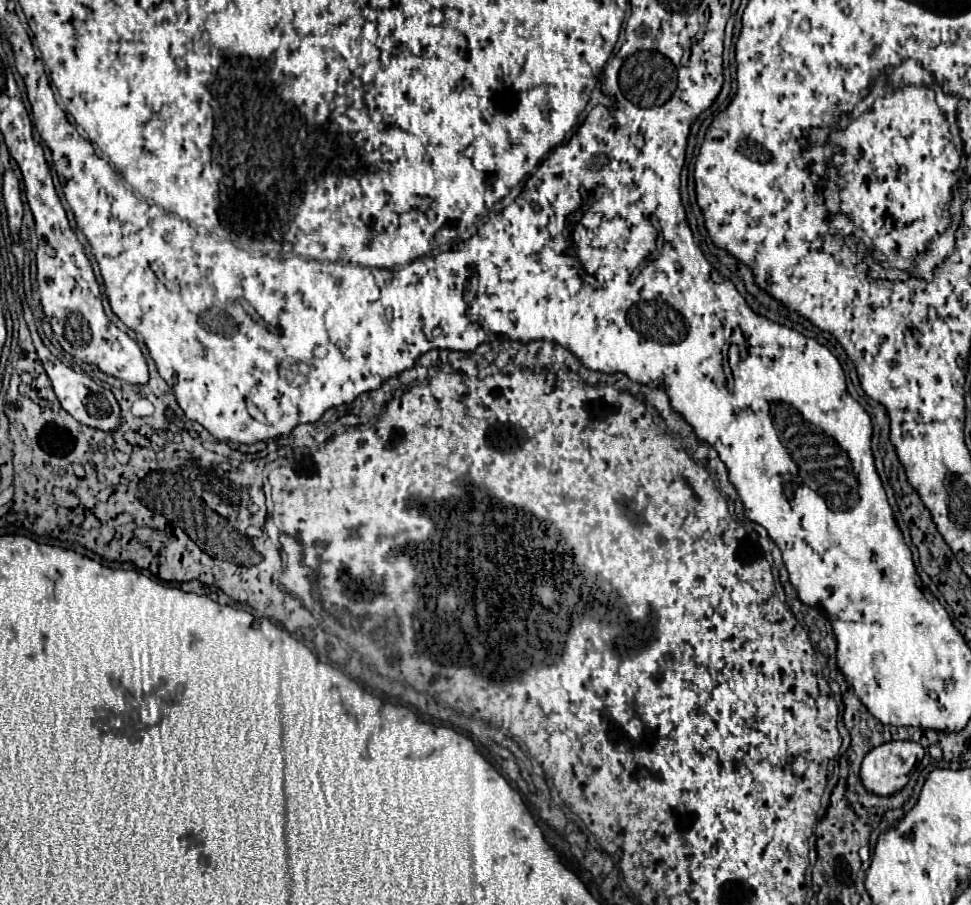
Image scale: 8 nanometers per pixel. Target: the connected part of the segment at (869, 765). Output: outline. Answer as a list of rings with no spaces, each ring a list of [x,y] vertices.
[[[892,740],[870,750],[862,762],[860,778],[868,792],[890,796],[906,786],[910,770],[924,758],[924,748],[910,740]]]

